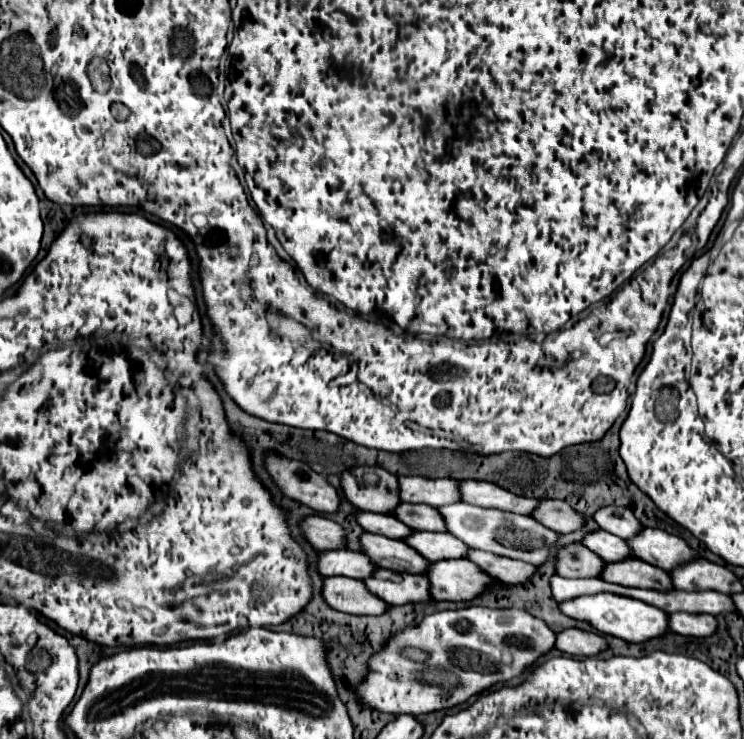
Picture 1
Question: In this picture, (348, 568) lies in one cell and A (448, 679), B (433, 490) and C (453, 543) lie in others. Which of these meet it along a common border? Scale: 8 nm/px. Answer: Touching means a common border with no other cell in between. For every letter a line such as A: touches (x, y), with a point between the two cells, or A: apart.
A: apart
B: apart
C: apart

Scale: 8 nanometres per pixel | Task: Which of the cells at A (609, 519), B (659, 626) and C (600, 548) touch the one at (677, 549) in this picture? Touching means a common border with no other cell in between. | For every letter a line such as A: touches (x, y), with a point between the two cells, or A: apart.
A: touches (635, 534)
B: apart
C: touches (629, 549)

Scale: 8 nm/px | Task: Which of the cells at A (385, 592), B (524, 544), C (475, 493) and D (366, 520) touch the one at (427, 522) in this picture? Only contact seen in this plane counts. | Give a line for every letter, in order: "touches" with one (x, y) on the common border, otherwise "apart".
A: apart
B: touches (444, 519)
C: apart
D: touches (402, 521)

